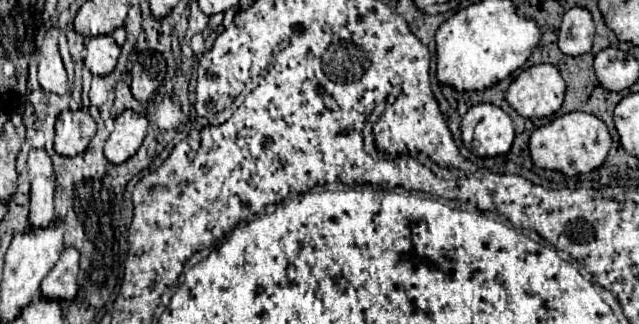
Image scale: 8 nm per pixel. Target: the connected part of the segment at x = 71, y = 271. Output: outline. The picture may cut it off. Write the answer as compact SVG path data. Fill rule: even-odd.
M65 247L55 267L41 281L41 295L59 301L71 301L77 295L79 273L79 249Z

